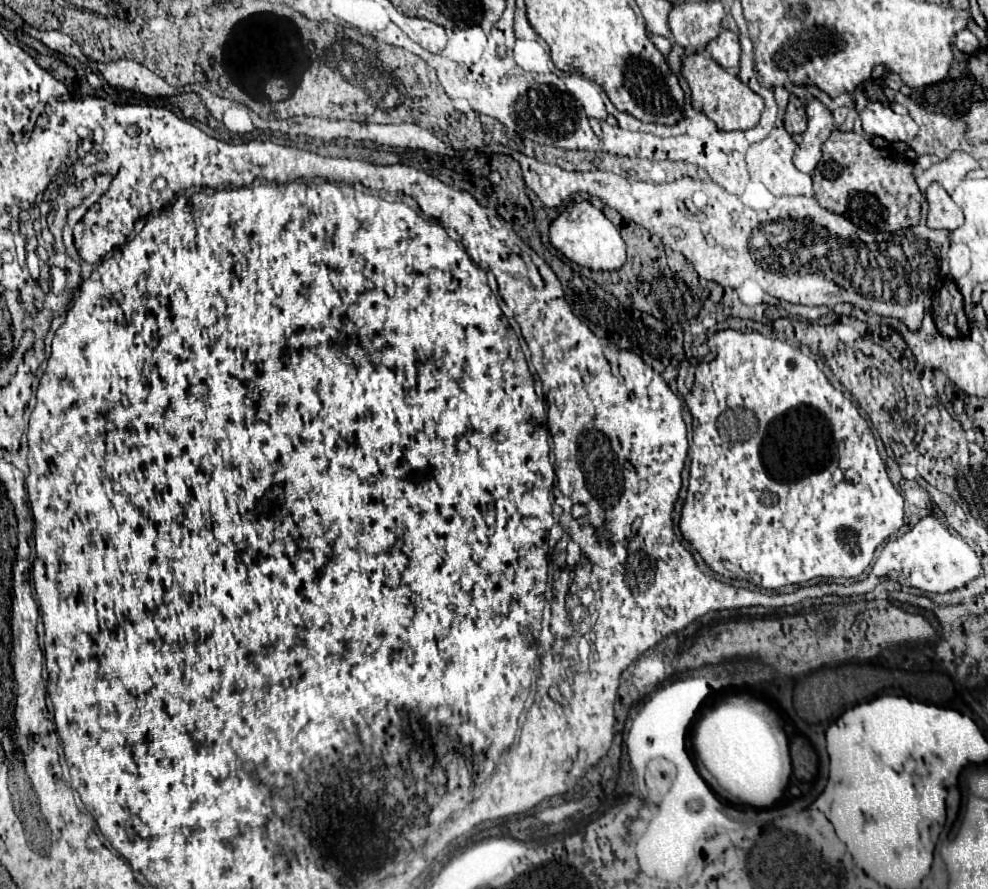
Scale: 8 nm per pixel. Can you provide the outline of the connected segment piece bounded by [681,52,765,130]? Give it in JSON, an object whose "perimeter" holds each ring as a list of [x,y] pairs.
{"perimeter":[[[707,52],[685,56],[681,72],[691,88],[693,106],[715,120],[719,130],[749,130],[759,122],[759,114],[765,108],[763,98],[755,94],[749,86],[745,86],[737,76],[723,70]]]}

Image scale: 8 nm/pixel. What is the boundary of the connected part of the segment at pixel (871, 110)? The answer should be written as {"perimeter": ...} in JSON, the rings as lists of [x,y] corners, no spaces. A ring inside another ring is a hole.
{"perimeter":[[[869,102],[861,110],[859,116],[863,122],[863,130],[867,134],[881,136],[889,142],[909,144],[919,132],[919,126],[915,124],[915,120],[909,114],[899,116],[889,106],[883,106],[881,102]]]}

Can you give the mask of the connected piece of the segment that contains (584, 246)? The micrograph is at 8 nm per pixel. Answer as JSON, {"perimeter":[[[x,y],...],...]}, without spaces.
{"perimeter":[[[569,202],[567,208],[549,226],[551,244],[569,260],[591,270],[617,270],[625,264],[625,242],[613,222],[591,202]]]}

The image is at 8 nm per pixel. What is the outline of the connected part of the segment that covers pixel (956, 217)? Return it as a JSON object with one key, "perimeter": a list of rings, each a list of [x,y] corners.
{"perimeter":[[[933,182],[927,188],[925,196],[929,202],[929,216],[927,216],[929,228],[955,230],[963,224],[963,210],[951,200],[951,196],[937,182]]]}

